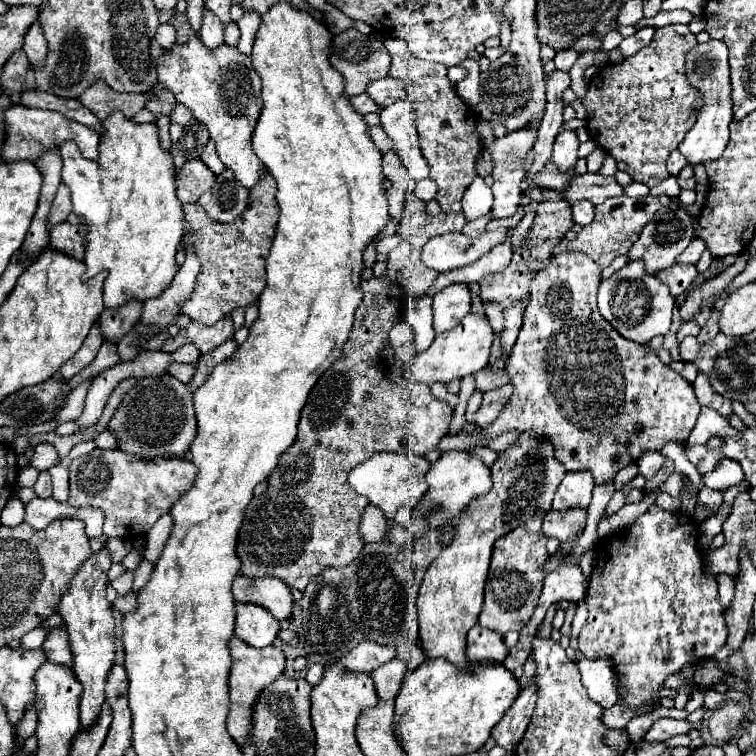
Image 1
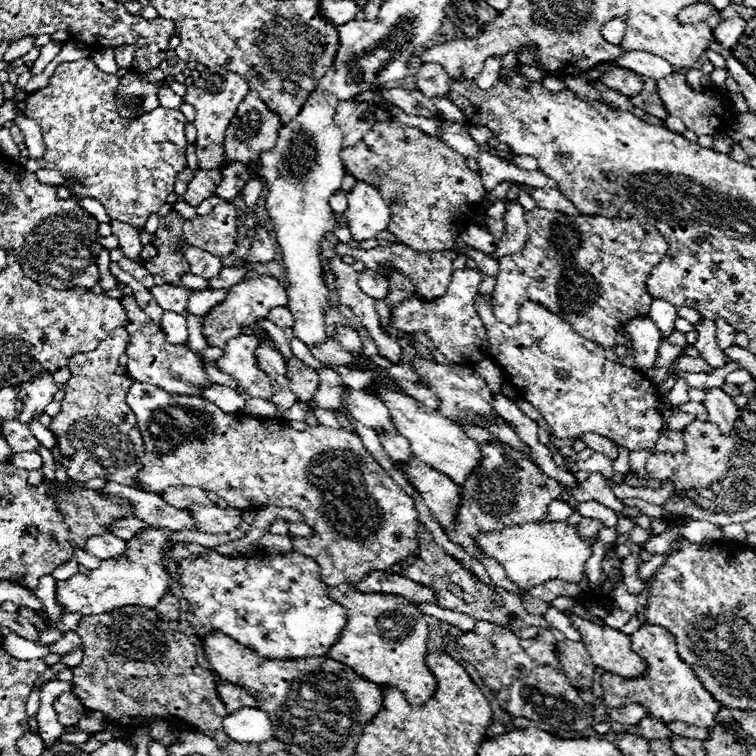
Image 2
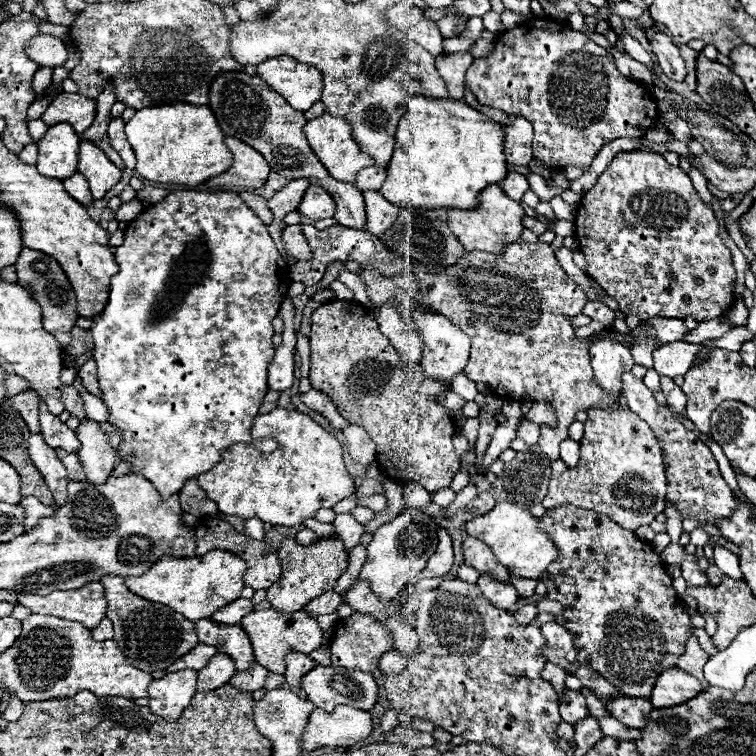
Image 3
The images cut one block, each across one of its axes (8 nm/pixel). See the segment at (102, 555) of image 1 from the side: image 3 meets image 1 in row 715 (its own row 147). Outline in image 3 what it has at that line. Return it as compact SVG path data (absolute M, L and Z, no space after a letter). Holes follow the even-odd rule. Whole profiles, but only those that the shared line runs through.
M82 140L80 142L80 162L78 162L78 172L86 176L90 182L90 190L94 198L104 198L104 194L118 184L122 170L116 168L106 154L92 142Z

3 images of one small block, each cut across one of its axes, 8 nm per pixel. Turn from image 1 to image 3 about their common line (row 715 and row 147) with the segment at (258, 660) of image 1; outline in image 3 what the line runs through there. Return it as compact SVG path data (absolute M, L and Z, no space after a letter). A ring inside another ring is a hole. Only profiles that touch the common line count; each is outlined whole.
M226 136L226 146L234 154L232 166L220 174L210 178L206 184L208 186L248 186L248 188L260 188L270 172L268 162L262 158L258 150L252 146Z

